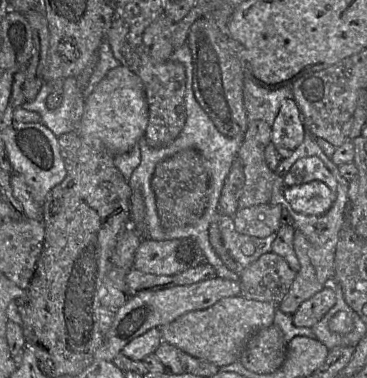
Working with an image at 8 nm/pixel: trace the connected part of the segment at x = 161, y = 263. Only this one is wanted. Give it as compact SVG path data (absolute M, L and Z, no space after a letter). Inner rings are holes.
M143 238L132 268L154 275L174 276L204 262L202 250L190 238L161 241Z

